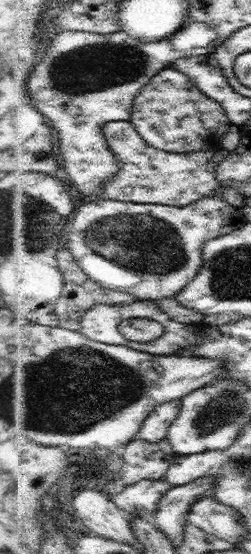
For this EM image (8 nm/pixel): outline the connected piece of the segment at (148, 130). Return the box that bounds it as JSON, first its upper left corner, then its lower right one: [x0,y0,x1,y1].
[132,65,233,154]

